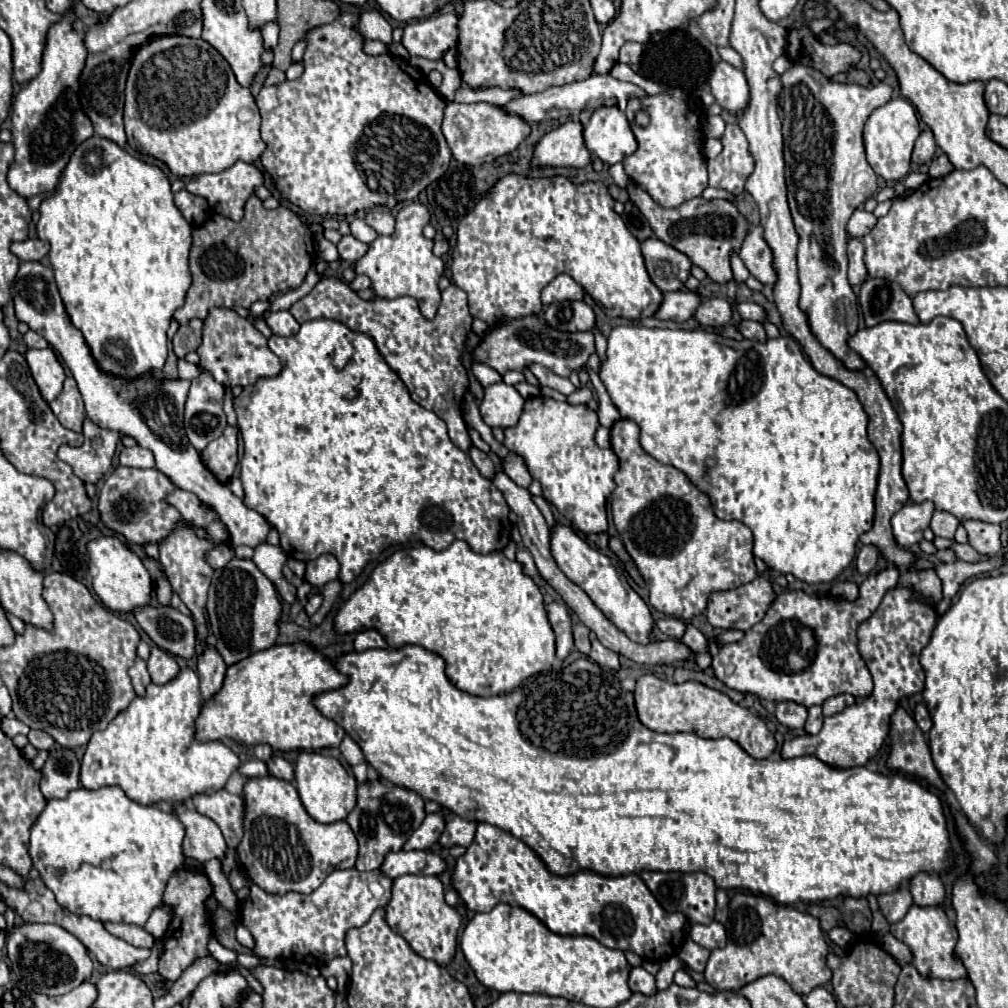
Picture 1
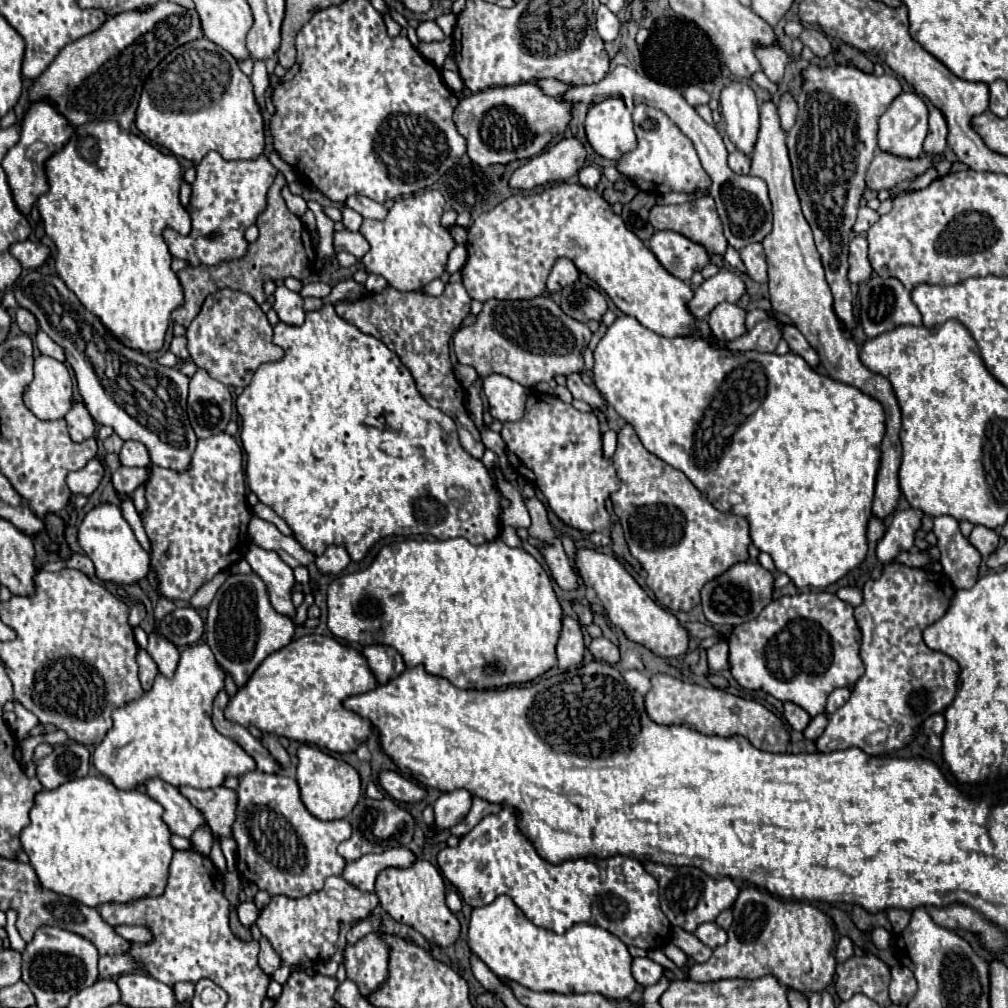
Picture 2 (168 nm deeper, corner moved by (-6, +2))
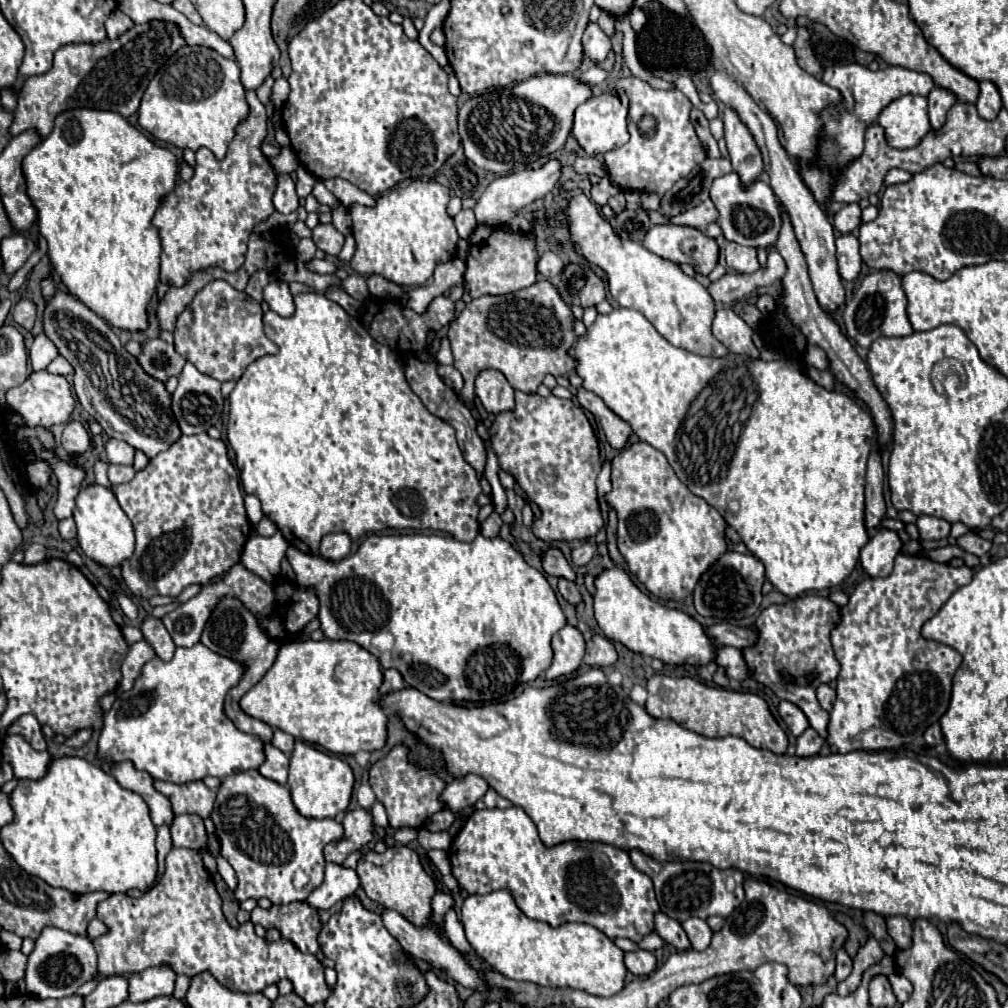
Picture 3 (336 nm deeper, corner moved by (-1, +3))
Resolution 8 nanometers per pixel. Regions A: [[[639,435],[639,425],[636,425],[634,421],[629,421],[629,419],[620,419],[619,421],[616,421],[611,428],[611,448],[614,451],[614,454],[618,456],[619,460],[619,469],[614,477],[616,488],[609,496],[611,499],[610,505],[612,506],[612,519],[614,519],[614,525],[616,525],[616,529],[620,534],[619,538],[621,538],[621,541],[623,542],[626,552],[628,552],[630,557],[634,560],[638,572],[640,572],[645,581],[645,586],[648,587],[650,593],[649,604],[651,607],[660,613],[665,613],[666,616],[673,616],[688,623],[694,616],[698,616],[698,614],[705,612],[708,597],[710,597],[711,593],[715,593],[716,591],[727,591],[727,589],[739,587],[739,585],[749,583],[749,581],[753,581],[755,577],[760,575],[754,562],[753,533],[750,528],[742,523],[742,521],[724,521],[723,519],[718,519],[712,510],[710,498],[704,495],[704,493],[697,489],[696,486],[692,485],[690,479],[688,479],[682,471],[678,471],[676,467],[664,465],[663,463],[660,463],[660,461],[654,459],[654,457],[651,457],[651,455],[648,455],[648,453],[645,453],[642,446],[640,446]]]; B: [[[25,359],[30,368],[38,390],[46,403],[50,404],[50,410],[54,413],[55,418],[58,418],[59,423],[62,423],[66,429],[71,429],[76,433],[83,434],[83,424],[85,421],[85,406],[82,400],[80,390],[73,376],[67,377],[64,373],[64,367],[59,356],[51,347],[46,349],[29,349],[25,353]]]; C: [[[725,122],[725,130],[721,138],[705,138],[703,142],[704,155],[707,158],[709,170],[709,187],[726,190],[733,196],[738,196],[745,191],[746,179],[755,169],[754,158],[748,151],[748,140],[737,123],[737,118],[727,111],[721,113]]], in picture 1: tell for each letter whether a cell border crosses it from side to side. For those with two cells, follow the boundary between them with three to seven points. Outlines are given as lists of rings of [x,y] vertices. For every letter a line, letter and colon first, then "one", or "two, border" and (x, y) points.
A: one
B: two, border (66, 376), (61, 391), (48, 403)
C: two, border (720, 138), (723, 147), (721, 151), (713, 159), (707, 160)

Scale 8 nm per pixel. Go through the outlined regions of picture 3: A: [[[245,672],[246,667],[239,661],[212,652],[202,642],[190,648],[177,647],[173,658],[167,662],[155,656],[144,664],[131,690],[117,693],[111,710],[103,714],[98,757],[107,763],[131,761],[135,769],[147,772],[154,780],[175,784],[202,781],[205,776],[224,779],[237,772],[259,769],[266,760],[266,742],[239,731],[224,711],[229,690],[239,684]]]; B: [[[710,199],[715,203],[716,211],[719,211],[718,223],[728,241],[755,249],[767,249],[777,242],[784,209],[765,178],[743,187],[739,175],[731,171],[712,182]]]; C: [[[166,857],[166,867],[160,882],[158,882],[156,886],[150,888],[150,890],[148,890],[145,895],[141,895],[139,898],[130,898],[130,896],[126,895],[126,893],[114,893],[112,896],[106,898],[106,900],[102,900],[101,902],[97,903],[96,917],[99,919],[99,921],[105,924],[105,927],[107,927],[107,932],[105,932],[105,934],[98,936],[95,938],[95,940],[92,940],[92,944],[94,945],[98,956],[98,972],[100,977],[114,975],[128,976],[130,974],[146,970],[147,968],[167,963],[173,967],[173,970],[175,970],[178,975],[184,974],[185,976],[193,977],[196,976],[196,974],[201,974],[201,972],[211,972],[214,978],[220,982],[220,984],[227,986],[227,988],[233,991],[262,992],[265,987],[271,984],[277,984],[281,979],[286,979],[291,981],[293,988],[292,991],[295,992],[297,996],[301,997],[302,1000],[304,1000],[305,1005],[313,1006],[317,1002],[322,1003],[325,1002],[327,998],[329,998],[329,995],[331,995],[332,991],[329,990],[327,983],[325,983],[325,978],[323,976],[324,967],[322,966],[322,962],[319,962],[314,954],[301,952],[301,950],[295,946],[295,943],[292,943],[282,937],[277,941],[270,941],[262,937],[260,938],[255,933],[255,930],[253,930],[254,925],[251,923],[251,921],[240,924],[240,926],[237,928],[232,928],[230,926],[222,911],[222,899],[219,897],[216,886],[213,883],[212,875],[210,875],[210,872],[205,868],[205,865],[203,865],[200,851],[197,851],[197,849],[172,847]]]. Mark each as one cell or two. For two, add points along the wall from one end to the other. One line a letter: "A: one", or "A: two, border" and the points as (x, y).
A: one
B: one
C: one

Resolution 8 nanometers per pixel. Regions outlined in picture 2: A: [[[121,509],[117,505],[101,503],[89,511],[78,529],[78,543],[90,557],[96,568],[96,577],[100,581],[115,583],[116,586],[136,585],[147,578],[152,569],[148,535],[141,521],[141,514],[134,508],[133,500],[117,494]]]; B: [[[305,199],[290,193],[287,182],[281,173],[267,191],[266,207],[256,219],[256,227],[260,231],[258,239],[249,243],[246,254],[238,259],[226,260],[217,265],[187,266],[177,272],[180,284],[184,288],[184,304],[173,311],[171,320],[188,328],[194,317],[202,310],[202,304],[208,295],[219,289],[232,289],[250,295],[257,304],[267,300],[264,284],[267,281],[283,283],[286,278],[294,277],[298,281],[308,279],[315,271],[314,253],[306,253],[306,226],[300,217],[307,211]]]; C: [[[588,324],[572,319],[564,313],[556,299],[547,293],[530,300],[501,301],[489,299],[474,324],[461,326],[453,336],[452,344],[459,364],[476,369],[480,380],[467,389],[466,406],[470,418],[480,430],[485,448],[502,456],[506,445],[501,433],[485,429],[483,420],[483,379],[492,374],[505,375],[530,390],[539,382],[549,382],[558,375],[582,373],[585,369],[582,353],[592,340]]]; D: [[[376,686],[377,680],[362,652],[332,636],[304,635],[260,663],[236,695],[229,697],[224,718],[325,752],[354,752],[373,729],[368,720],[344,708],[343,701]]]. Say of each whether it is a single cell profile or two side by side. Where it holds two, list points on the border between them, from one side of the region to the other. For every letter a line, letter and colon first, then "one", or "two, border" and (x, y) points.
A: two, border (121, 509), (123, 518), (129, 525), (137, 542), (148, 552)
B: two, border (286, 184), (279, 191), (281, 197), (285, 204), (299, 217)
C: one
D: one

